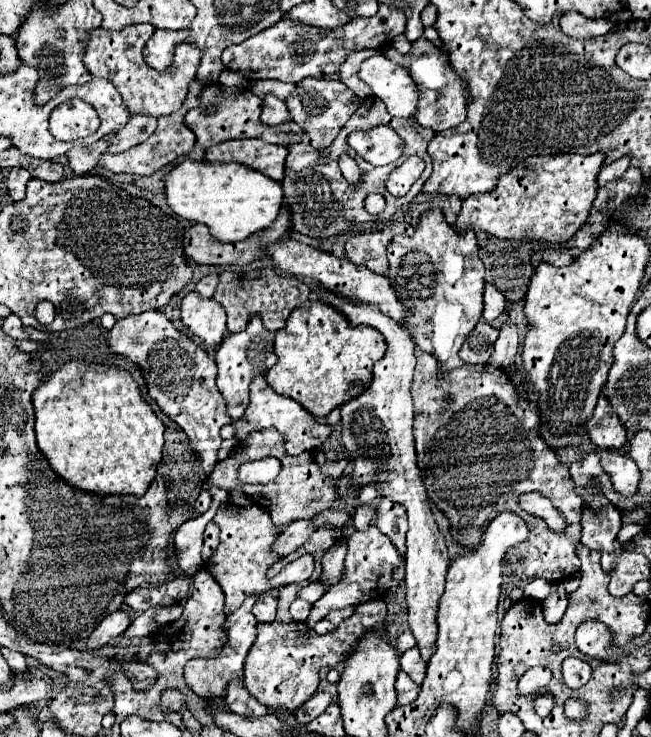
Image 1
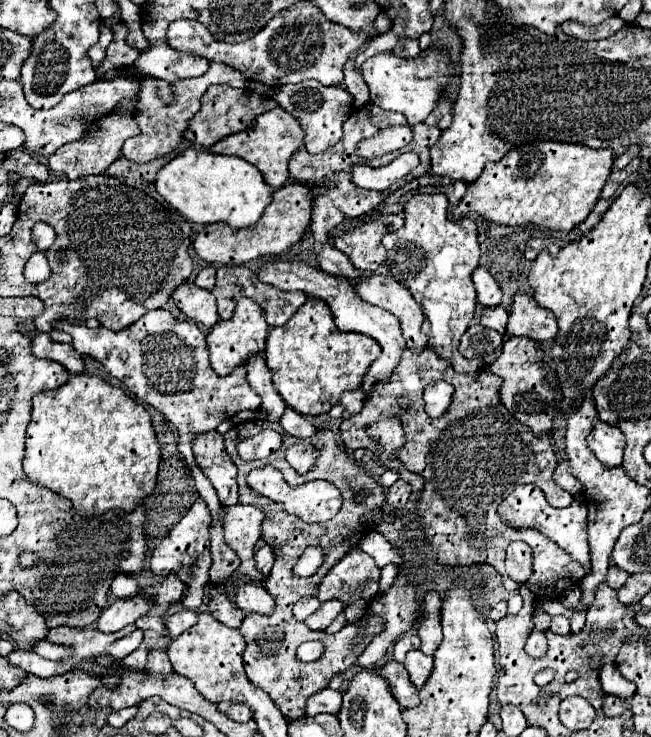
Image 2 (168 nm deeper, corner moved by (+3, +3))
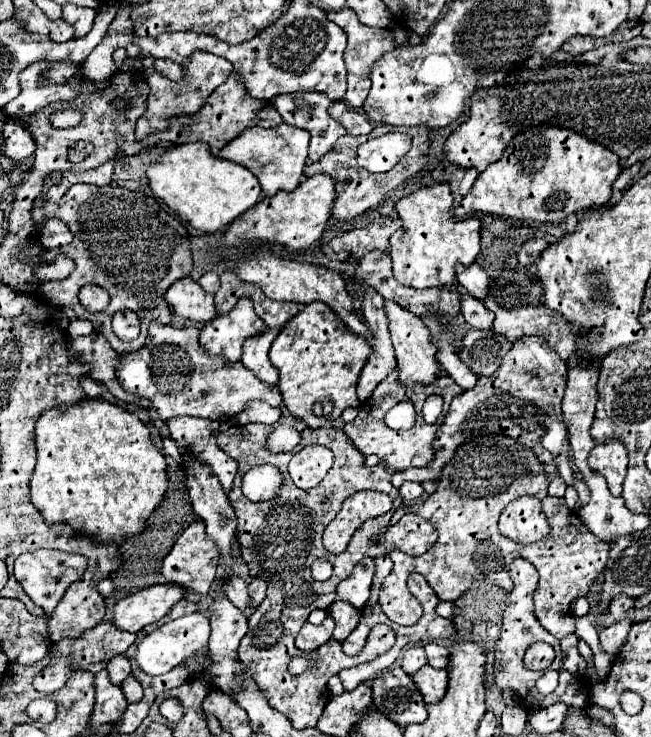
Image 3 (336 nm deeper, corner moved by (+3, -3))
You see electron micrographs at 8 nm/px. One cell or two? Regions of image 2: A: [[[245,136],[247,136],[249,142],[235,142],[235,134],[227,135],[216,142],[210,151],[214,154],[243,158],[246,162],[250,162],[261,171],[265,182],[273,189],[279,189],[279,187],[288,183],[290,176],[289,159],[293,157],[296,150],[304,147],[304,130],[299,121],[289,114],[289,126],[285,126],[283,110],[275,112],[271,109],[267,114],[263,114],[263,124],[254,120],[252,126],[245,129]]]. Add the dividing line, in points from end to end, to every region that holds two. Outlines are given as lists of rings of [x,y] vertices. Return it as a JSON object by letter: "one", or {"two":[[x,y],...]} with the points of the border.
{"A":"one"}

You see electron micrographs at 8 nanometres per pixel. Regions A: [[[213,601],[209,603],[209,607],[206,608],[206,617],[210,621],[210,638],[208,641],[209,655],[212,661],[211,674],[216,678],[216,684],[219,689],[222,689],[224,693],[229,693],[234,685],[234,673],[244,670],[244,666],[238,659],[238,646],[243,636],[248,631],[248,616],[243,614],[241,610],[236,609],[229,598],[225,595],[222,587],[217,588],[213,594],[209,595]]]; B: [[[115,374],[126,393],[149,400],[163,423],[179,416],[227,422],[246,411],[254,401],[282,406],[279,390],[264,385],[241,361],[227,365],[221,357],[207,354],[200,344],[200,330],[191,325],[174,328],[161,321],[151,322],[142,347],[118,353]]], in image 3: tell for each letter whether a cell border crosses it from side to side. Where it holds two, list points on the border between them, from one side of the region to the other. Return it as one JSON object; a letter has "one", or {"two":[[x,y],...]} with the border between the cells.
{"A":"one","B":"one"}

